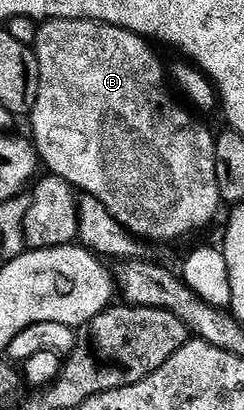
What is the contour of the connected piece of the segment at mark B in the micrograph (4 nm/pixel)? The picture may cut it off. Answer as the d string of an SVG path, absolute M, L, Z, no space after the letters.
M90 19L45 20L38 28L38 36L33 46L40 65L40 93L36 97L34 112L29 115L28 123L34 130L32 142L38 158L49 174L64 177L64 181L68 181L71 187L83 195L96 197L96 201L102 202L104 209L108 209L108 213L112 213L112 217L116 217L116 221L120 221L120 225L124 225L124 229L131 231L137 238L149 241L151 244L152 242L170 243L173 239L182 239L185 235L208 226L213 221L218 207L220 208L222 198L220 191L216 189L216 145L214 144L216 135L200 120L190 116L191 108L172 90L168 67L162 64L161 57L149 46L153 47L143 36L107 23L93 23Z

